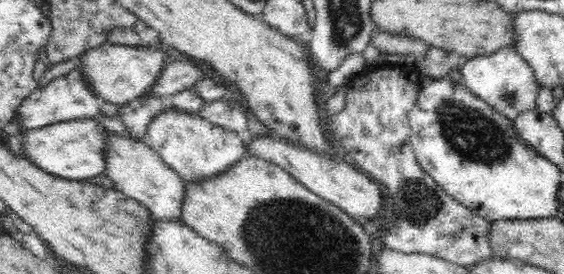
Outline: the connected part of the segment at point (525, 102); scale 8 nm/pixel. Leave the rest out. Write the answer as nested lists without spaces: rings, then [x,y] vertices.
[[[504,47],[490,55],[469,58],[460,69],[460,82],[472,94],[484,100],[494,110],[504,114],[510,120],[516,120],[520,114],[536,107],[536,97],[543,85],[539,83],[530,64],[522,58],[516,48]]]

